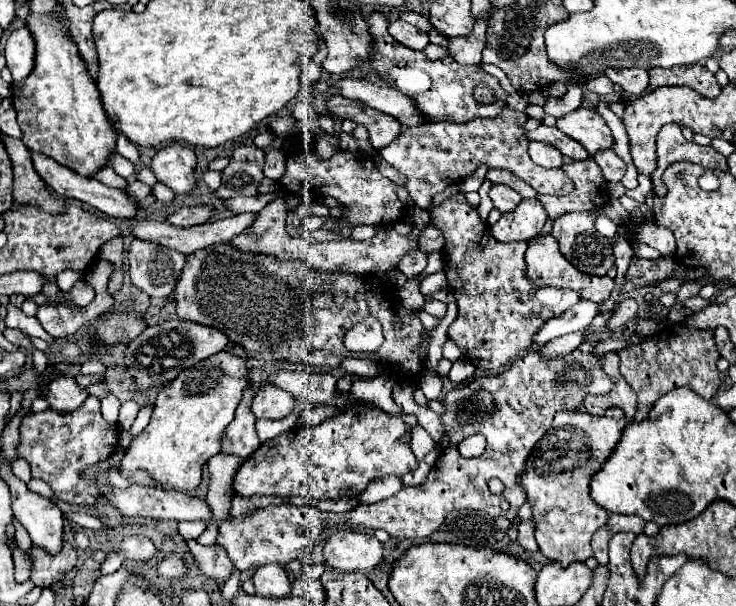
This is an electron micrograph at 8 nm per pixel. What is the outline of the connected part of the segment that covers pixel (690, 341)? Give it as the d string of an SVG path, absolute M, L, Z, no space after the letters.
M670 324L648 340L618 350L620 374L638 396L638 412L634 422L642 422L652 410L654 402L674 388L690 386L698 396L710 400L720 388L720 372L716 362L720 358L714 344L714 330L692 330L684 324Z

